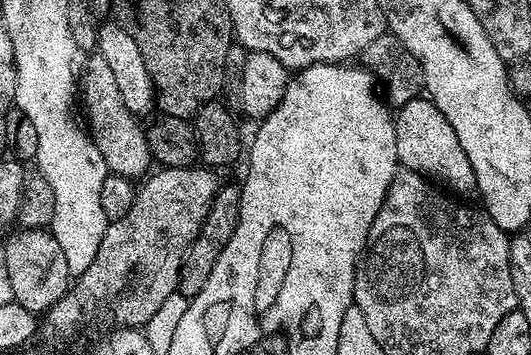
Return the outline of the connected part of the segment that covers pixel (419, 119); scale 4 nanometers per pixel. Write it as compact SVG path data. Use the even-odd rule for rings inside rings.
M420 96L398 107L393 121L395 123L393 153L406 169L416 170L424 178L434 180L436 183L444 182L439 184L448 191L476 189L473 164L469 164L469 156L465 156L465 148L461 148L457 132L453 132L453 124L445 120L445 116L430 97Z

